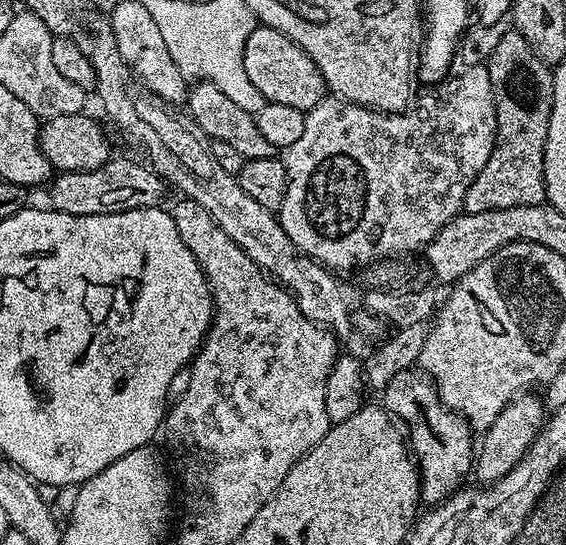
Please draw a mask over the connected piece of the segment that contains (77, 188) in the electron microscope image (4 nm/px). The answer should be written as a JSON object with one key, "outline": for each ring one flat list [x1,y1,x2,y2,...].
{"outline":[[114,156,107,163,103,163,103,167,95,167,91,171,58,172,52,178,48,189,48,204,61,213,103,215,118,213,124,209,152,209,160,206,167,185,148,164,140,165,129,157]]}

